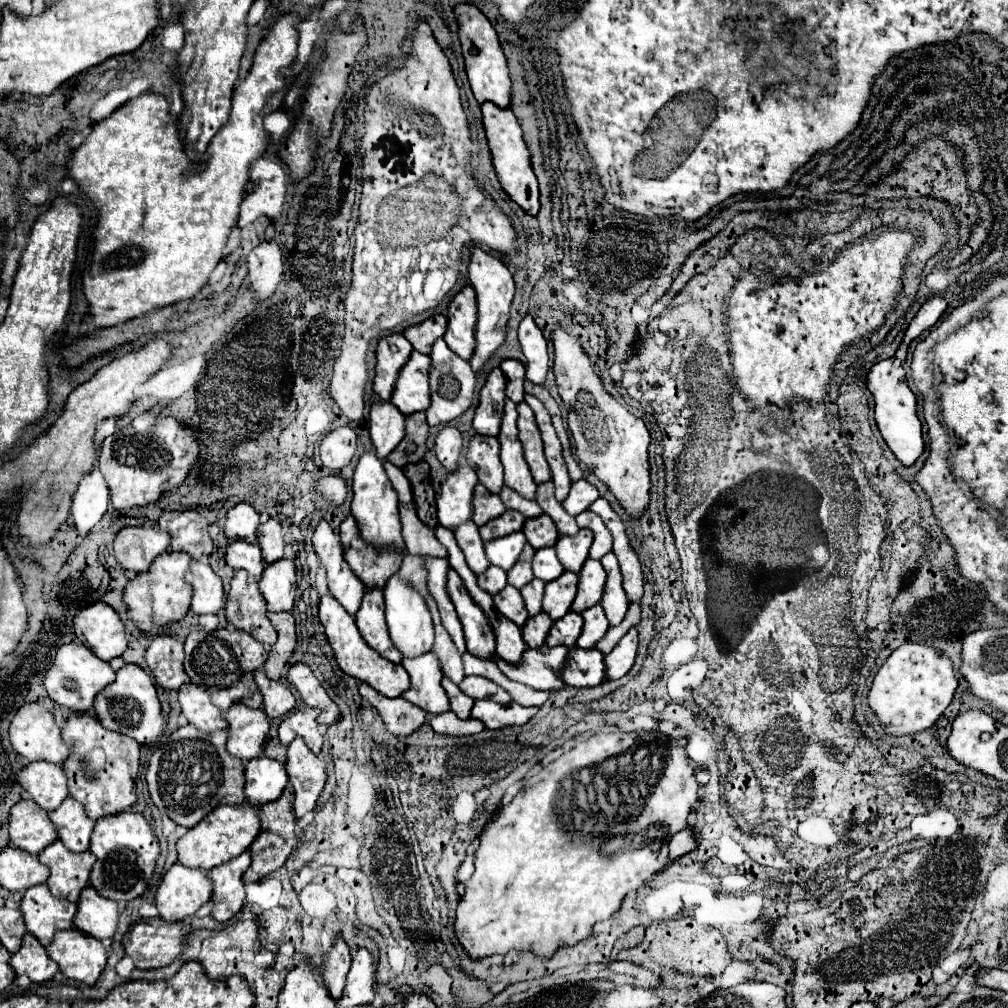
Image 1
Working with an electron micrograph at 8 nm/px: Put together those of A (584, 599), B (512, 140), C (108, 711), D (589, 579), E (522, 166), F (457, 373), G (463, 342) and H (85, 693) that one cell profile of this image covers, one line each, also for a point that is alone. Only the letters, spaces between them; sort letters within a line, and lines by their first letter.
A D
B E
C
F
G
H

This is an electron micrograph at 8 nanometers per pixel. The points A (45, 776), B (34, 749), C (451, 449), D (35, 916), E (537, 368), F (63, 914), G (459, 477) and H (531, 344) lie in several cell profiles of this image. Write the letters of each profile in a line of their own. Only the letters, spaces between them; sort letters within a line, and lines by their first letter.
A
B
C
D F
E H
G

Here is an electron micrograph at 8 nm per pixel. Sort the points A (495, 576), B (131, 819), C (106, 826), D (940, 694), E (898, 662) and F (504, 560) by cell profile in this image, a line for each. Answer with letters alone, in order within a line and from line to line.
A
B C
D E
F

